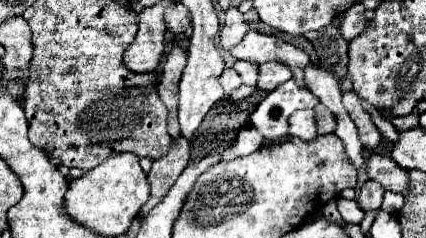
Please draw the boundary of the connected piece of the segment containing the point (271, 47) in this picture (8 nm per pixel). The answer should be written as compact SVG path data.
M251 29L229 53L235 59L245 59L255 65L269 61L283 63L291 69L293 79L299 83L299 87L305 87L305 67L311 63L311 59L305 51L297 49L291 43L285 43L283 39L275 39L273 35L263 35Z

